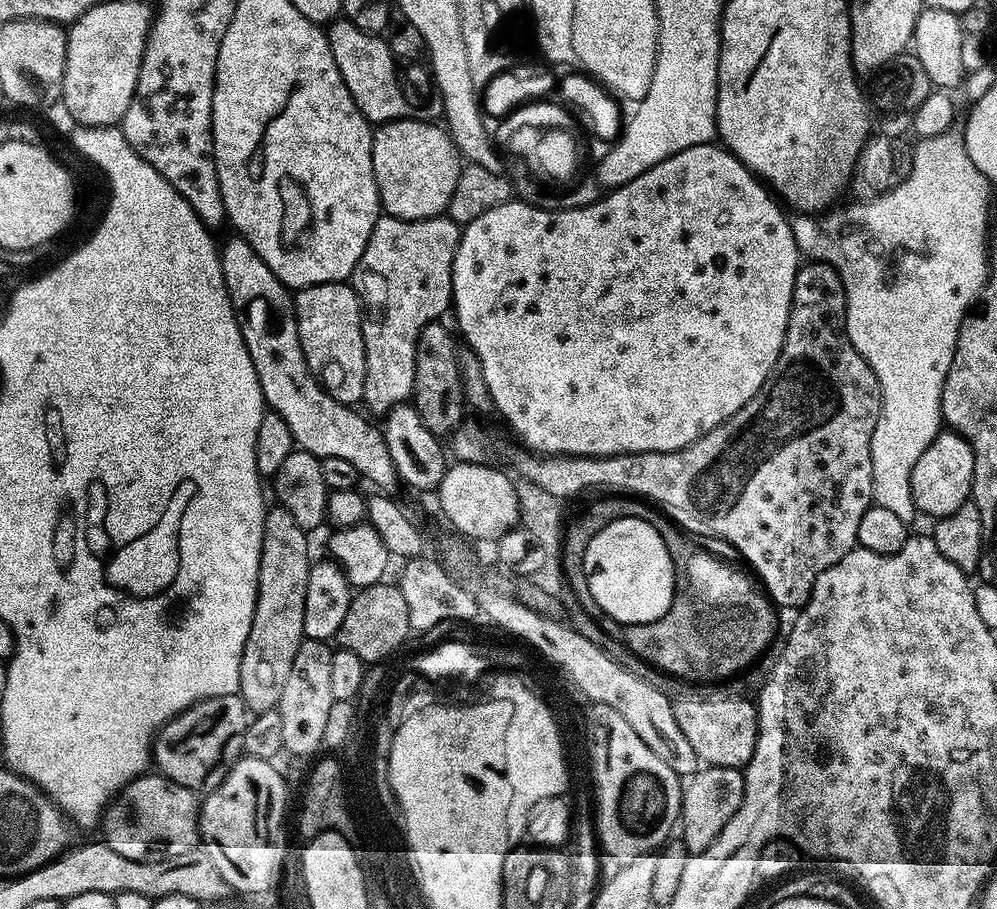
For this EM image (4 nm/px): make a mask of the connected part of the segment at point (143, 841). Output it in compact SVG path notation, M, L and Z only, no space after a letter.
M145 774L136 777L128 784L124 785L122 791L116 793L115 800L104 809L102 817L102 829L104 828L103 843L110 846L110 850L118 850L122 858L134 858L135 860L165 860L174 854L186 854L190 849L197 847L198 844L198 796L197 793L191 792L186 786L178 786L173 780L167 780L166 777L159 774Z

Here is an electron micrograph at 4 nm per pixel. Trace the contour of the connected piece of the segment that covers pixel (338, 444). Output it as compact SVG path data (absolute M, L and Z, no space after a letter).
M232 234L219 249L220 265L226 282L226 290L230 294L232 308L236 311L236 321L242 330L242 338L246 342L246 350L250 350L250 362L254 362L254 370L258 374L258 382L262 386L264 403L271 411L276 412L290 426L290 434L294 438L296 448L301 452L309 452L320 457L342 458L350 462L357 470L360 478L368 479L370 483L377 484L377 489L392 490L398 484L394 458L390 458L390 446L386 446L386 438L379 427L376 428L367 420L369 417L355 407L338 402L320 381L313 376L310 366L304 357L302 342L298 338L298 322L296 321L296 305L291 291L280 279L258 258L258 254L238 234Z

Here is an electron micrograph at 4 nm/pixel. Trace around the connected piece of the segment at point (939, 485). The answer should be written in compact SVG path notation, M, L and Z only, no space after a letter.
M951 430L941 431L939 436L926 446L926 454L918 458L912 471L912 497L917 513L924 512L931 518L954 514L958 506L969 503L974 478L974 454L968 442Z

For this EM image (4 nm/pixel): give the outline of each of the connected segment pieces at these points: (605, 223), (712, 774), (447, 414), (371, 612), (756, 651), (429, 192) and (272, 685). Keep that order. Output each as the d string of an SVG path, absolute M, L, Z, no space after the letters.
M713 142L699 144L694 151L680 152L676 156L666 158L658 166L646 170L646 174L638 174L638 178L634 178L629 184L611 189L607 195L596 200L590 206L585 208L561 207L559 211L547 212L544 208L523 204L519 198L507 200L502 206L494 206L494 210L486 210L486 214L478 214L478 218L474 218L474 222L463 225L452 263L451 307L454 312L456 308L457 325L455 324L455 327L458 332L458 327L460 327L459 335L462 340L462 335L464 335L463 343L471 348L474 354L478 354L478 358L482 362L482 374L486 374L486 386L490 386L495 411L497 413L500 411L504 415L505 422L516 431L517 438L528 447L525 449L529 453L542 456L621 456L627 452L673 452L686 447L698 437L705 436L710 430L719 426L722 421L731 418L739 408L746 406L746 402L750 402L750 398L754 398L754 394L760 389L762 382L766 382L770 370L776 365L776 360L780 356L792 305L794 282L802 264L802 257L794 242L794 234L788 216L785 209L774 199L773 193L753 173L748 171L746 165L737 156L732 155L727 147Z
M704 766L687 777L680 793L680 818L678 836L688 847L689 853L706 852L710 842L718 838L722 826L734 818L738 806L742 806L744 773L738 768Z
M433 322L427 324L418 334L416 377L412 387L412 400L414 401L414 407L422 418L422 422L435 436L441 438L455 432L465 419L464 412L466 413L460 375L458 374L458 362L456 361L458 340L453 329L449 328L444 325L444 322Z
M383 580L374 586L359 589L351 600L335 639L341 648L353 651L367 665L383 663L411 635L409 610L397 583Z
M692 551L683 564L676 567L676 589L670 610L666 610L662 618L642 624L642 630L646 630L646 626L656 630L658 648L662 648L666 654L658 654L658 662L653 664L652 658L644 652L638 653L635 659L651 666L657 673L669 672L680 680L724 680L750 667L771 646L776 636L777 609L758 587L757 581L747 571L744 572L731 568L726 561L708 552Z
M420 119L390 120L379 125L372 133L374 178L376 189L380 192L380 206L387 215L396 216L400 220L429 220L432 216L447 213L462 167L461 154L447 131Z
M274 506L265 513L254 617L239 662L238 694L254 714L275 708L298 654L298 646L305 639L306 586L312 565L308 540L309 535L285 508Z

